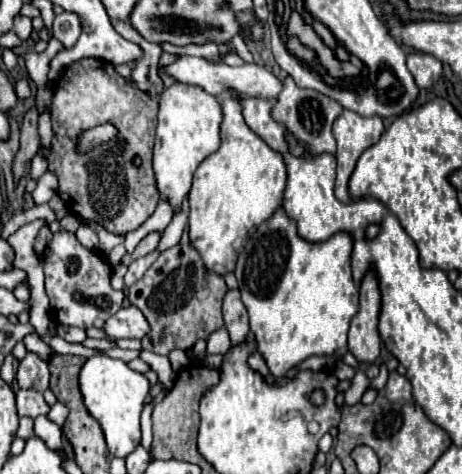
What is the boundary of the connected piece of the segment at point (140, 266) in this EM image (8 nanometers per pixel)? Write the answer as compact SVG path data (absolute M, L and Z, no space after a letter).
M152 251L152 253L148 253L146 257L136 259L136 261L128 267L128 271L126 271L126 275L124 275L124 285L130 287L132 283L136 283L136 281L144 275L144 271L156 261L156 257L158 257L158 251Z

